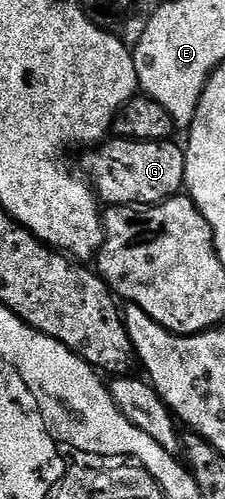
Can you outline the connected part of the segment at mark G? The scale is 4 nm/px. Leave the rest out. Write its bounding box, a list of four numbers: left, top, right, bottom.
[89,137,186,205]

